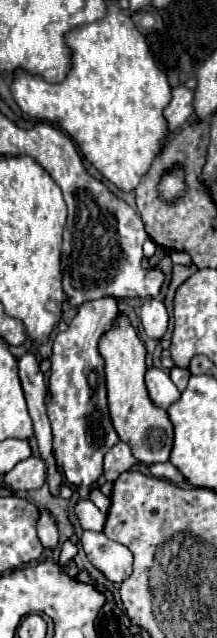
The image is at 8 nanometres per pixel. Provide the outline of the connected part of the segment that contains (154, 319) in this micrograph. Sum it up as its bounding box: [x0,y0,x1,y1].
[139,298,169,338]

